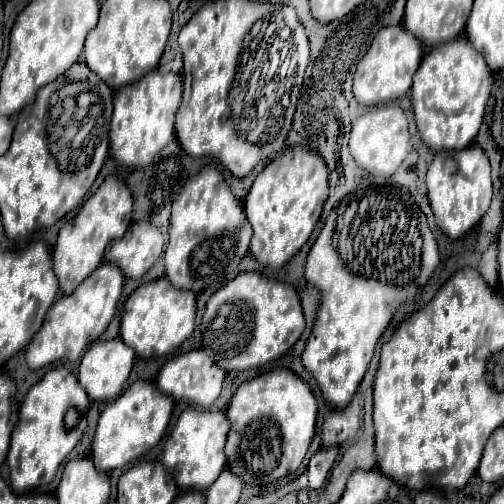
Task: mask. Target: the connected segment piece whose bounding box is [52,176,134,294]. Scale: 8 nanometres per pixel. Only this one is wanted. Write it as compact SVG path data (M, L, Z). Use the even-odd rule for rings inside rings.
M108 176L102 182L102 186L84 202L80 212L60 228L52 252L52 262L62 294L72 294L80 286L80 282L84 282L98 268L98 264L104 258L104 250L108 242L124 236L124 232L132 222L132 204L134 200L130 188L122 180Z

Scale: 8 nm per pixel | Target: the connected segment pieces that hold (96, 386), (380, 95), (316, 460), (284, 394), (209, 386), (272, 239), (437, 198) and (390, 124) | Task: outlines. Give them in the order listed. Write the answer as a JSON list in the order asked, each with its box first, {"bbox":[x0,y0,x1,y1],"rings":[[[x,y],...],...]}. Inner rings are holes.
[{"bbox":[78,338,134,400],"rings":[[[120,338],[98,340],[82,356],[82,362],[78,368],[78,382],[82,384],[90,400],[114,400],[124,390],[124,384],[130,376],[132,366],[134,366],[134,350],[126,346]]]},{"bbox":[354,26,422,106],"rings":[[[388,26],[382,28],[372,40],[366,56],[358,62],[354,74],[354,98],[362,106],[378,106],[388,100],[398,100],[408,94],[412,88],[412,76],[418,70],[422,60],[422,44],[416,36],[412,36],[404,26]]]},{"bbox":[308,448,338,488],"rings":[[[320,448],[308,464],[308,480],[310,480],[310,488],[322,488],[328,480],[328,474],[336,462],[338,456],[338,448]]]},{"bbox":[226,368,316,484],"rings":[[[274,368],[248,382],[242,382],[232,394],[226,410],[232,428],[226,442],[228,470],[246,484],[272,484],[302,464],[314,438],[316,398],[310,386],[286,368]]]},{"bbox":[156,350,226,408],"rings":[[[190,350],[190,352],[184,352],[184,354],[176,356],[176,358],[170,358],[162,366],[162,370],[158,372],[158,378],[156,378],[156,388],[162,394],[172,396],[174,400],[186,400],[194,406],[210,408],[214,404],[214,400],[220,396],[224,376],[226,376],[226,372],[220,366],[216,366],[206,352]]]},{"bbox":[244,146,328,268],"rings":[[[294,146],[282,156],[272,160],[254,180],[244,210],[252,224],[254,236],[250,242],[250,254],[264,266],[282,268],[310,238],[324,200],[328,198],[328,168],[316,150]]]},{"bbox":[426,146,492,238],"rings":[[[468,146],[460,152],[438,152],[426,174],[428,200],[436,216],[436,226],[448,238],[462,238],[488,212],[492,200],[490,162],[480,146]]]},{"bbox":[348,104,410,176],"rings":[[[386,104],[384,108],[374,108],[364,112],[354,124],[348,140],[350,154],[354,162],[366,170],[368,174],[376,176],[390,176],[398,170],[402,160],[410,150],[410,132],[408,132],[408,118],[398,104]]]}]

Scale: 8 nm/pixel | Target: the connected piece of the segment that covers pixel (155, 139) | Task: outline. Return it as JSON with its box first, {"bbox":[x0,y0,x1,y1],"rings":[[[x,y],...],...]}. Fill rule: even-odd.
{"bbox":[110,70,182,168],"rings":[[[152,70],[138,82],[132,82],[116,92],[114,114],[112,114],[112,122],[110,122],[110,152],[120,166],[128,166],[128,168],[148,166],[156,158],[156,154],[170,140],[174,140],[174,118],[176,118],[176,110],[180,106],[180,98],[182,98],[182,76],[174,74],[174,72],[164,74],[160,70]]]}

